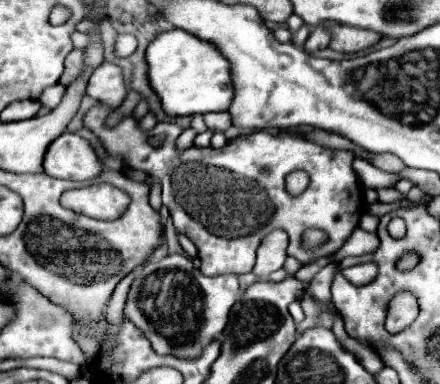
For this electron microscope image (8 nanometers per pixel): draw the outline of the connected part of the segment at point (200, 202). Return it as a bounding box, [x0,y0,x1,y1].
[84,102,364,276]

